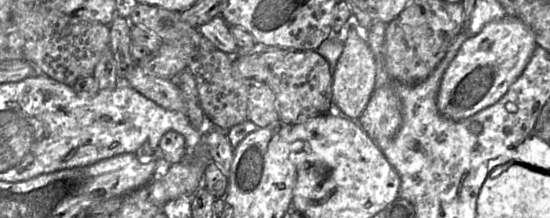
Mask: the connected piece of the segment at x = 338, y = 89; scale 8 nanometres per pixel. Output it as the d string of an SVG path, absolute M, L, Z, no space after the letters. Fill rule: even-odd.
M354 25L347 27L347 38L344 49L333 70L333 104L343 115L358 119L367 106L375 90L376 62L374 54L367 43L363 32Z

